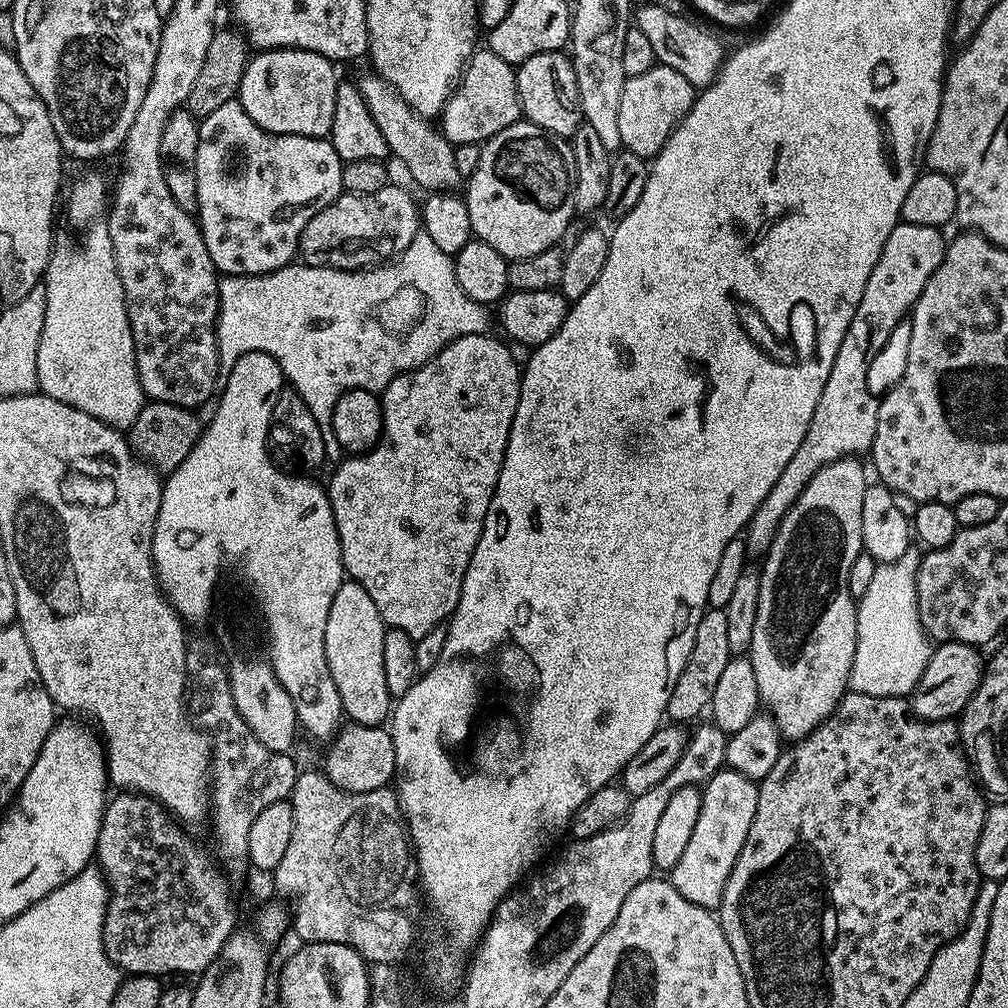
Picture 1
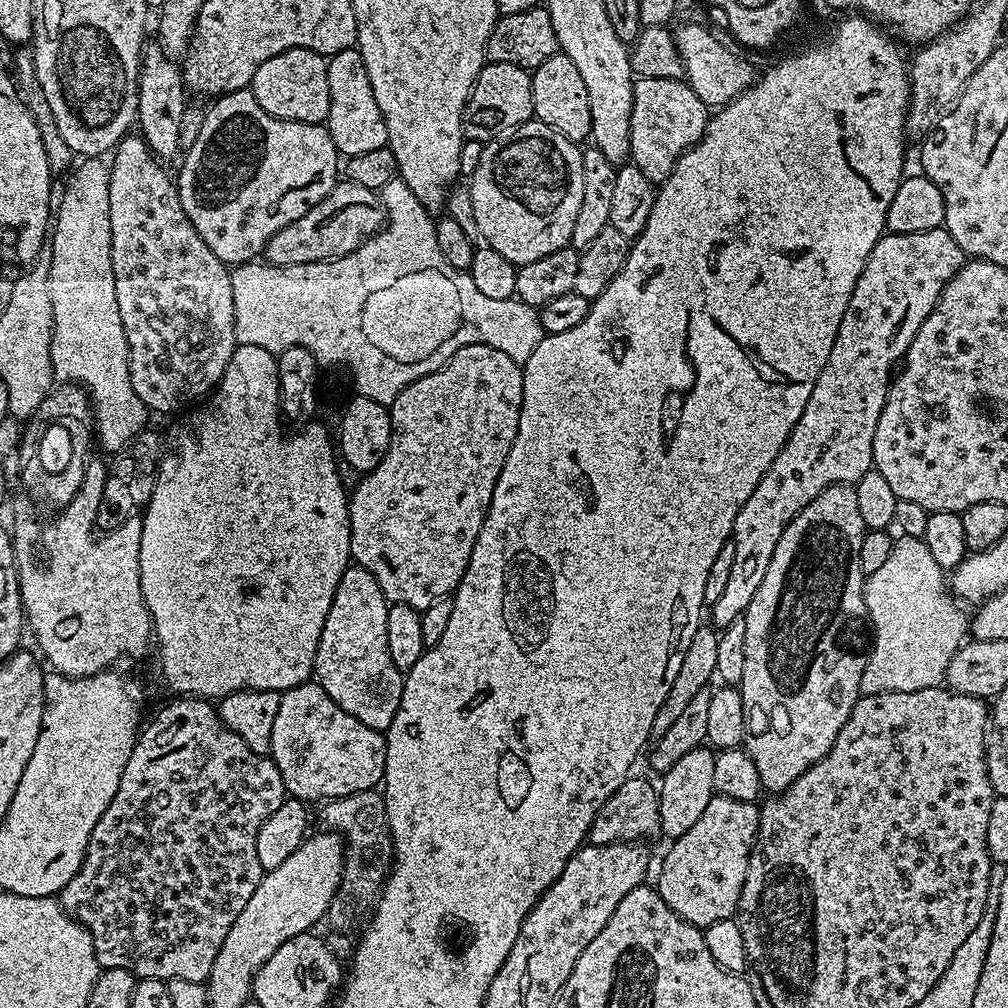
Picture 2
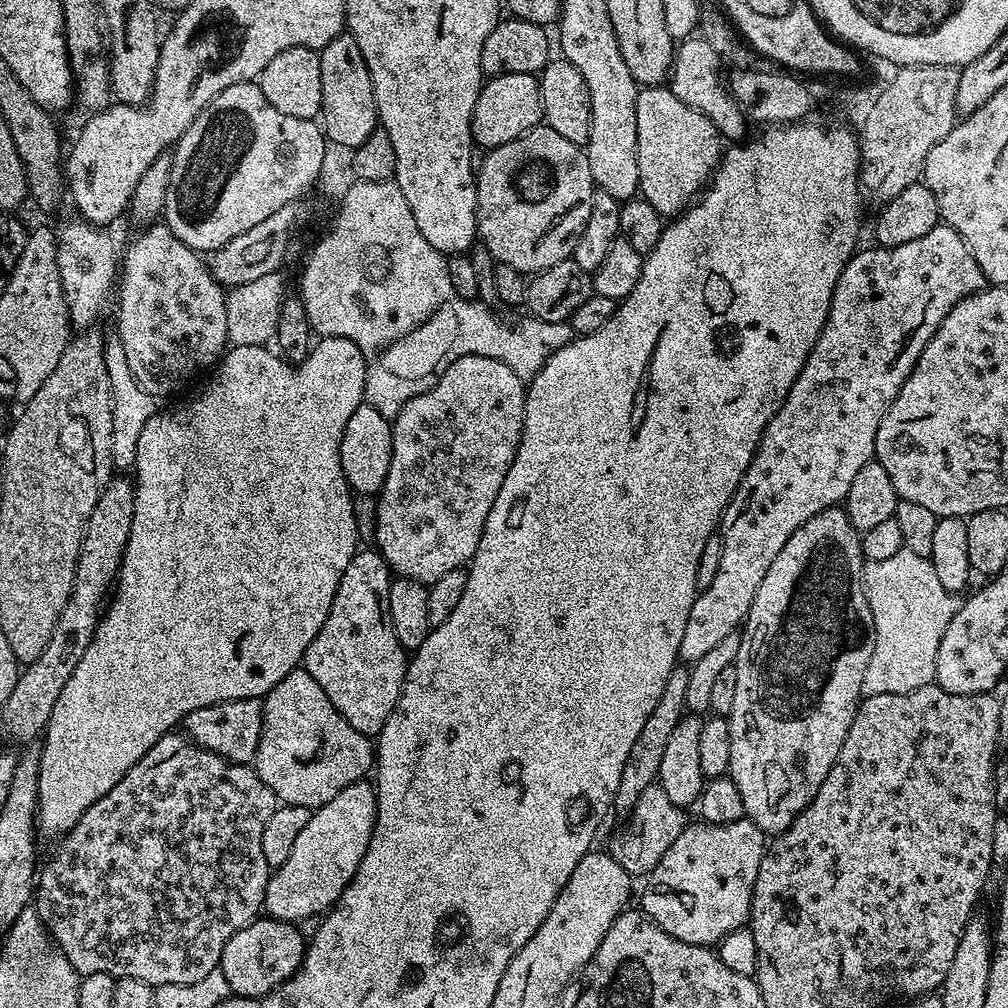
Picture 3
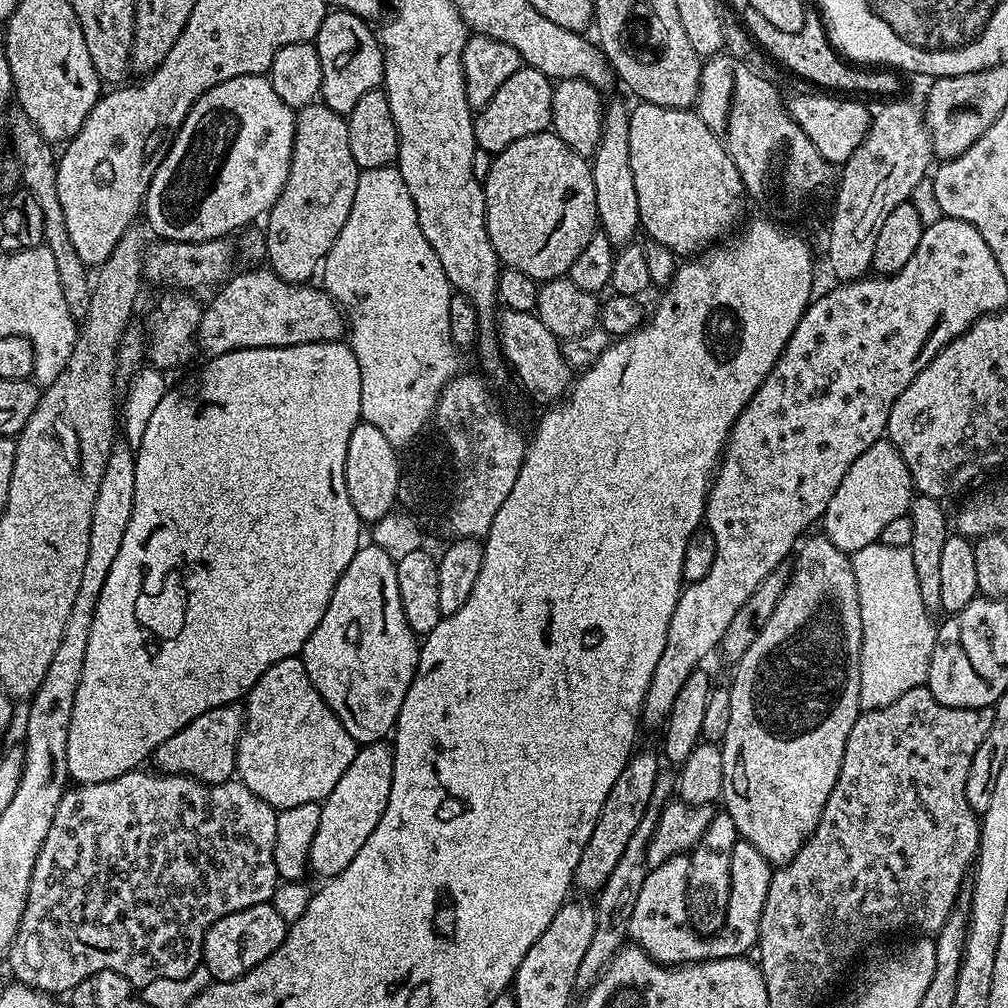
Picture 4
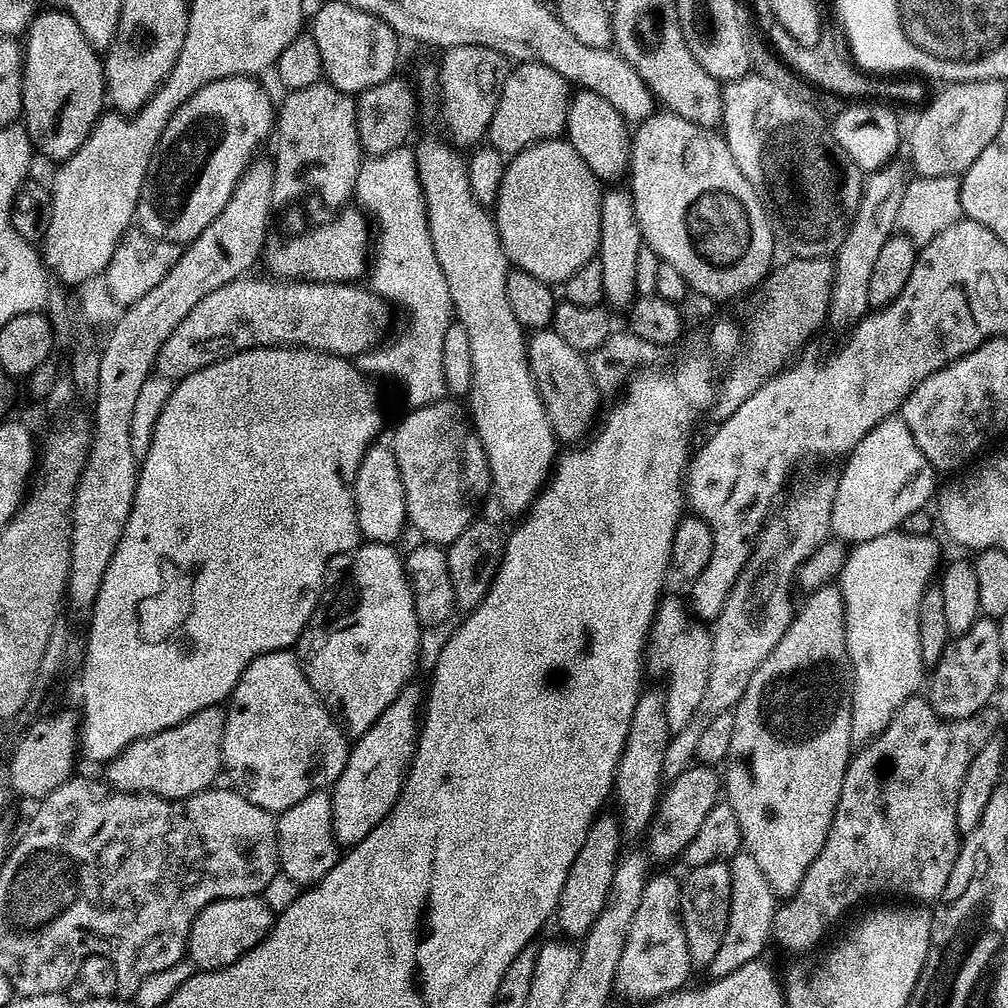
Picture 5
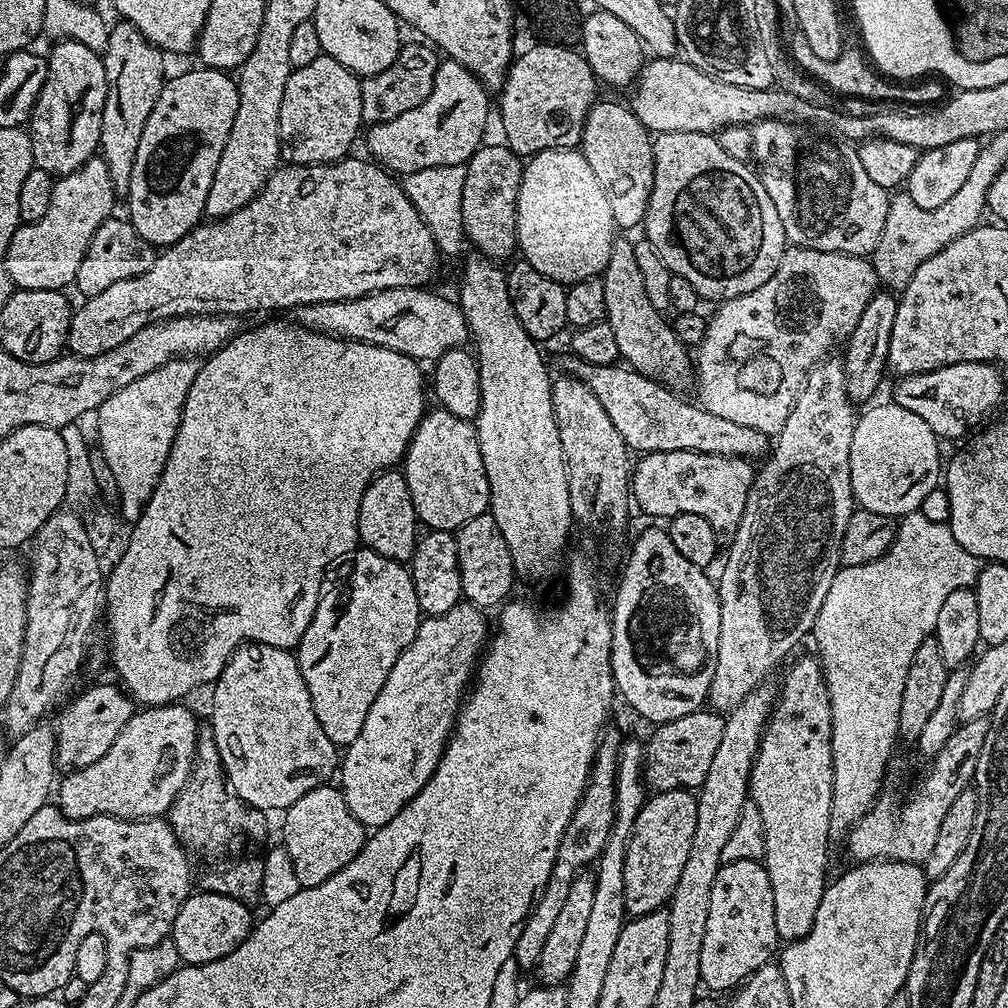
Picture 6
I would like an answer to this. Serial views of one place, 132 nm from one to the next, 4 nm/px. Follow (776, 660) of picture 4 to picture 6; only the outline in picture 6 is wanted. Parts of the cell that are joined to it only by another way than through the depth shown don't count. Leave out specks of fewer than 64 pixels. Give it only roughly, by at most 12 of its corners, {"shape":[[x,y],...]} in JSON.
{"shape":[[815,655],[788,673],[748,779],[784,942],[828,872],[832,711]]}

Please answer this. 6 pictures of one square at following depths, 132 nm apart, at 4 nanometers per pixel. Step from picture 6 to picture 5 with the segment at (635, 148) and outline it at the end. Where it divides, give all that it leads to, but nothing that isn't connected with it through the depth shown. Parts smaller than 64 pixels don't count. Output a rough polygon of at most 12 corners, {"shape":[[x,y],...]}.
{"shape":[[577,91],[566,138],[601,182],[629,175],[629,121]]}

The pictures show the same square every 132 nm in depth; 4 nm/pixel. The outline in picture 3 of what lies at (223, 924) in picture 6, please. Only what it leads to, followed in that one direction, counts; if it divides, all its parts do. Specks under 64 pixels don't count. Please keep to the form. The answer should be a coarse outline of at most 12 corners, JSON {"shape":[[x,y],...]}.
{"shape":[[257,918],[226,942],[237,996],[265,996],[304,961],[295,923]]}

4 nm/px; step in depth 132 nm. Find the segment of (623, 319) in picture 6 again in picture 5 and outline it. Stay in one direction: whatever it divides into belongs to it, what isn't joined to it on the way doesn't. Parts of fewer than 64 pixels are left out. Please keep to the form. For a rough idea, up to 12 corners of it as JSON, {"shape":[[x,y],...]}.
{"shape":[[624,186],[600,198],[602,290],[613,309],[636,296],[642,237]]}

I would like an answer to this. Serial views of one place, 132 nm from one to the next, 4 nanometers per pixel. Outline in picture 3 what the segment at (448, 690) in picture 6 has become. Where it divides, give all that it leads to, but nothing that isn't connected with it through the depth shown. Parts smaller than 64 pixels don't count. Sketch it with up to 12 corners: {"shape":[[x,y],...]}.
{"shape":[[367,779],[315,809],[269,875],[263,911],[327,913],[370,846]]}

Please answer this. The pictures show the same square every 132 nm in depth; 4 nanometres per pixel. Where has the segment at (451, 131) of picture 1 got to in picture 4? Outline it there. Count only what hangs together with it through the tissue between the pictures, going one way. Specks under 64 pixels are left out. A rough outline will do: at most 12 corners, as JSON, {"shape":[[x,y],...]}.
{"shape":[[527,66],[475,113],[477,148],[495,154],[549,131],[552,85]]}

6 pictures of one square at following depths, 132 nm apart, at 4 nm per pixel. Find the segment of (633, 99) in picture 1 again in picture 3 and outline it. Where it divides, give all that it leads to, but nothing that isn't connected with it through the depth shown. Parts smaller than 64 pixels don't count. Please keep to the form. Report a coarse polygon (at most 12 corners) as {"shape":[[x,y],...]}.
{"shape":[[667,86],[638,94],[639,195],[675,218],[720,131]]}

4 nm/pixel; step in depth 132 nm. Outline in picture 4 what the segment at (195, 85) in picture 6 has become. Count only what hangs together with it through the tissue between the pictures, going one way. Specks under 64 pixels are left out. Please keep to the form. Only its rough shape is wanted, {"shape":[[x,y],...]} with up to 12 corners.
{"shape":[[267,75],[186,114],[148,184],[160,240],[269,213],[297,113]]}

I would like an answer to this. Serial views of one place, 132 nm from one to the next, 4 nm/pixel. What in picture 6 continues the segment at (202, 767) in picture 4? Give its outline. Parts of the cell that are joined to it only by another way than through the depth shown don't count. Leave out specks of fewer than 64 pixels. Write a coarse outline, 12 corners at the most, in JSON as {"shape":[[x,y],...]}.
{"shape":[[186,705],[133,711],[59,781],[71,820],[163,817],[196,762]]}

